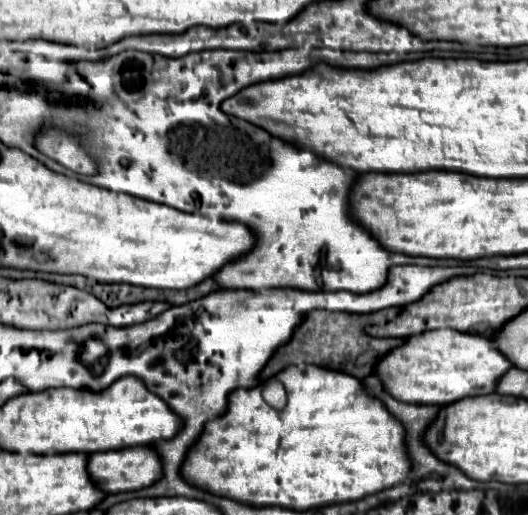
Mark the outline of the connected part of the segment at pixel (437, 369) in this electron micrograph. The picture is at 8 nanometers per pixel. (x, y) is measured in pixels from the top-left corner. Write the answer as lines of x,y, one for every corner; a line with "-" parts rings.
438,330
410,336
404,344
392,348
374,374
380,378
384,390
400,402
410,404
450,404
466,396
490,394
496,388
498,378
510,370
510,362
492,346
484,336
466,336
464,332

